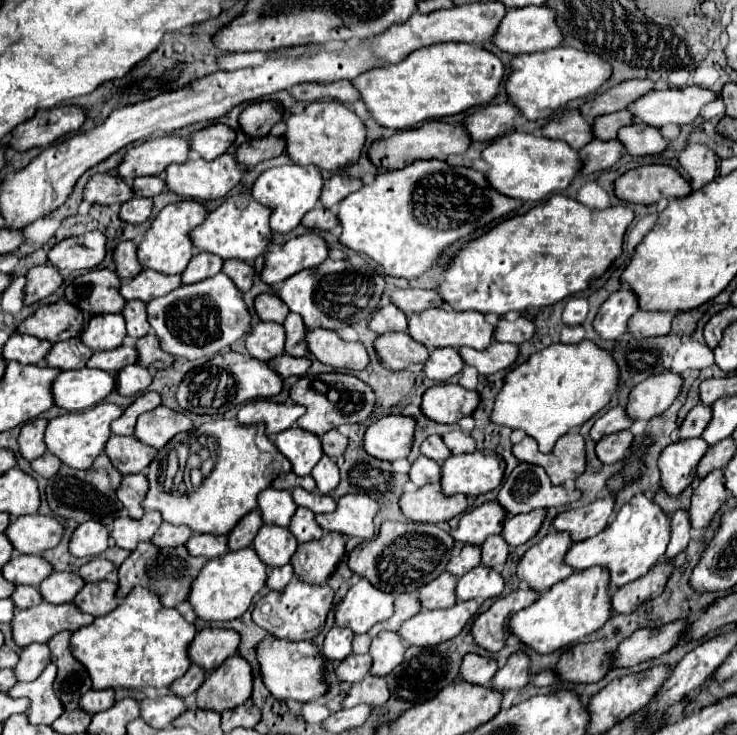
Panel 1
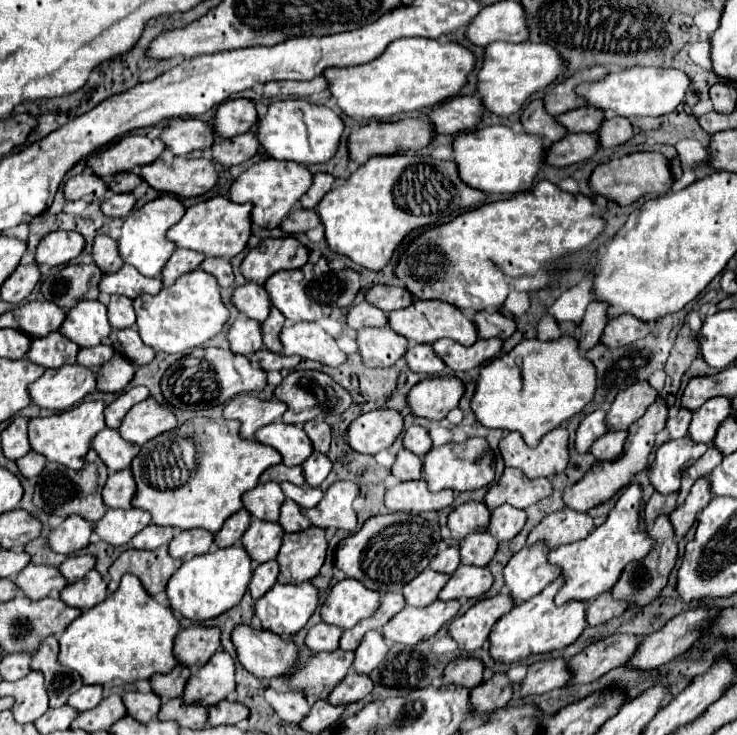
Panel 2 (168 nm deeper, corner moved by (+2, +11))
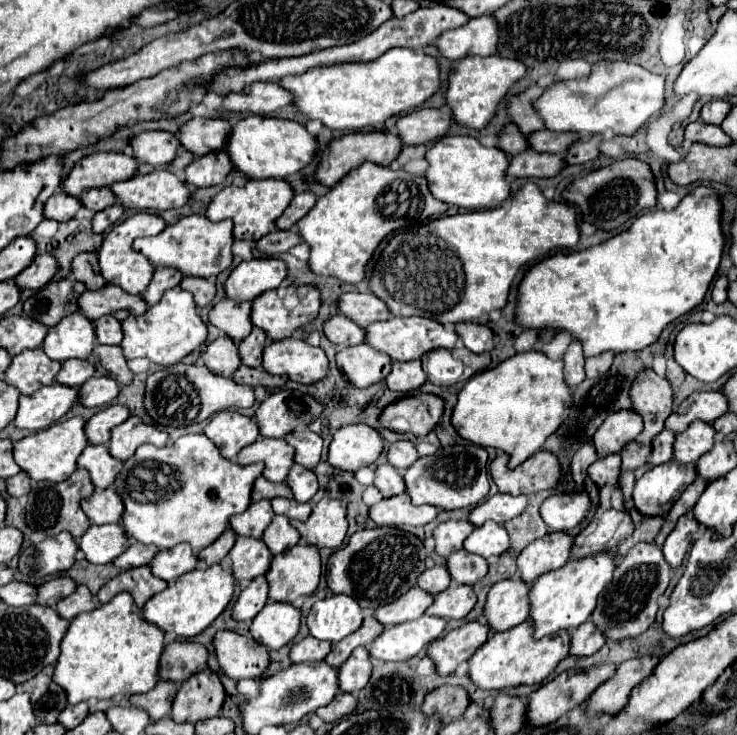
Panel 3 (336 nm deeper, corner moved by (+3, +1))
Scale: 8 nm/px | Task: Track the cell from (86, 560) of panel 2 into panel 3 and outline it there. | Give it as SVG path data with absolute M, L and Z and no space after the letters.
M60 576L60 578L52 578L48 582L44 582L42 586L38 586L38 598L36 598L36 604L42 604L42 606L56 606L58 600L70 596L74 592L76 584L66 578L66 576Z

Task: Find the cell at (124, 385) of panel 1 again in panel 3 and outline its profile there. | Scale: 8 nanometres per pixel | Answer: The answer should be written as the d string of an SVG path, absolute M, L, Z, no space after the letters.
M94 376L78 390L78 402L88 408L106 406L118 396L118 384L110 376Z

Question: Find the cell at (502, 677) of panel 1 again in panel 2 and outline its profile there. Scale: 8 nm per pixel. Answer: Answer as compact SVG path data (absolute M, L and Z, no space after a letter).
M495 674L471 690L471 704L475 712L491 714L493 710L507 706L511 694L513 694L513 684L509 682L507 674Z

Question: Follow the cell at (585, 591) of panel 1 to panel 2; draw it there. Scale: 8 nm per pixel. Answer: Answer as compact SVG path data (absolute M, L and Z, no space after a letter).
M561 576L553 580L553 584L545 586L533 600L527 600L525 604L515 604L511 612L503 614L497 624L493 626L493 632L489 636L489 650L493 660L501 662L515 662L515 660L525 660L531 654L541 654L541 652L553 652L569 646L571 642L577 640L577 636L587 628L585 624L585 608L587 604L569 600L563 606L553 604L555 594L561 590Z

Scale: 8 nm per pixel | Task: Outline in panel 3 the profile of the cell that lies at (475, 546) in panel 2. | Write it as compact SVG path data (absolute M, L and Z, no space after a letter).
M458 550L456 554L448 556L446 560L446 568L450 572L450 578L458 584L474 584L480 578L486 576L488 572L488 564L484 558L470 554L466 550Z

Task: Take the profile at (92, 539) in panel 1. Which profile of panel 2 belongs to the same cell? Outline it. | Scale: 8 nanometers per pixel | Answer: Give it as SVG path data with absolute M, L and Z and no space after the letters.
M69 516L61 526L57 526L49 536L49 546L55 552L71 554L89 544L93 534L93 524L81 516Z

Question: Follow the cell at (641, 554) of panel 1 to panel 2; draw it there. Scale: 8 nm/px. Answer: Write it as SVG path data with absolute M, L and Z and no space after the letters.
M629 484L617 500L615 508L609 512L609 518L587 538L549 552L549 562L561 566L561 572L565 576L565 586L555 596L555 604L563 604L567 600L595 600L599 594L611 590L613 584L617 584L621 572L629 562L643 560L653 550L653 540L647 532L647 524L643 524L641 520L641 508L641 488L639 484Z

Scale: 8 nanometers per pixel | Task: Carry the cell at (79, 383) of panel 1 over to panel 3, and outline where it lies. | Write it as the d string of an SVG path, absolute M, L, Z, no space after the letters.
M52 384L36 390L36 394L20 396L20 406L14 426L22 430L42 430L58 422L74 404L78 390L62 384Z

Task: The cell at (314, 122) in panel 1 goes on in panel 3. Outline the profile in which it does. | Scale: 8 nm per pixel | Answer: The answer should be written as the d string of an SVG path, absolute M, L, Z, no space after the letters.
M248 116L242 118L238 124L234 124L226 152L230 156L230 162L234 170L244 172L252 180L264 180L264 178L286 178L304 166L310 164L314 158L316 140L308 134L308 130L292 120L280 120L280 118L262 118L262 116Z

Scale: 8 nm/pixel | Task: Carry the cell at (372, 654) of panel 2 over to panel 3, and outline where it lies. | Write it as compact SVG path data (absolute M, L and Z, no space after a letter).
M360 646L338 668L340 690L342 692L358 692L358 690L362 690L370 680L370 672L372 672L370 654L366 652L366 648Z

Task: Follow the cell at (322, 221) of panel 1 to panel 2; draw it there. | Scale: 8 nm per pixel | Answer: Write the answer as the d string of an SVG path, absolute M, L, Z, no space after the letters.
M293 208L293 212L281 222L281 228L285 234L299 234L307 232L315 226L321 224L321 218L317 216L317 210L307 210L307 208Z

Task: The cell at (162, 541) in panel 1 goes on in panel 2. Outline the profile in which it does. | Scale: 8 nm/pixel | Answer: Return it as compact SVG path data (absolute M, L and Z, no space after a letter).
M149 524L131 540L131 546L137 550L155 550L163 544L169 544L175 532L175 528L157 528L157 524Z

